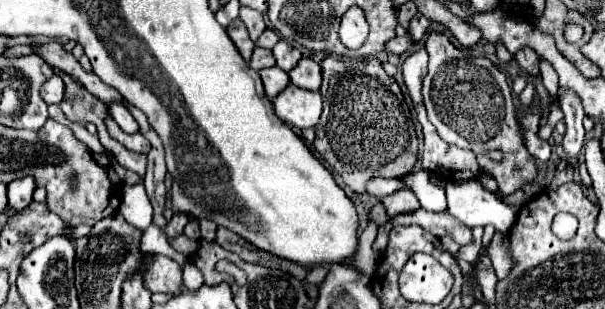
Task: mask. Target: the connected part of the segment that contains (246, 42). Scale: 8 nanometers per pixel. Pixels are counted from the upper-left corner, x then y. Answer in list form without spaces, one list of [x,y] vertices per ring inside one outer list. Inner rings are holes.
[[[236,18],[236,20],[234,20],[226,30],[228,30],[228,36],[232,38],[232,42],[236,44],[236,48],[240,50],[242,58],[244,58],[246,62],[250,62],[250,56],[252,56],[252,50],[254,50],[256,44],[250,40],[244,22],[242,22],[240,18]]]

